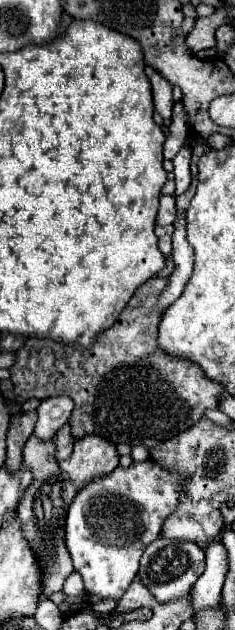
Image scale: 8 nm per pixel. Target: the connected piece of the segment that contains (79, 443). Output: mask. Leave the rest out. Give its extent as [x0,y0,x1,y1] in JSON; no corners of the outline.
[60,436,118,488]

